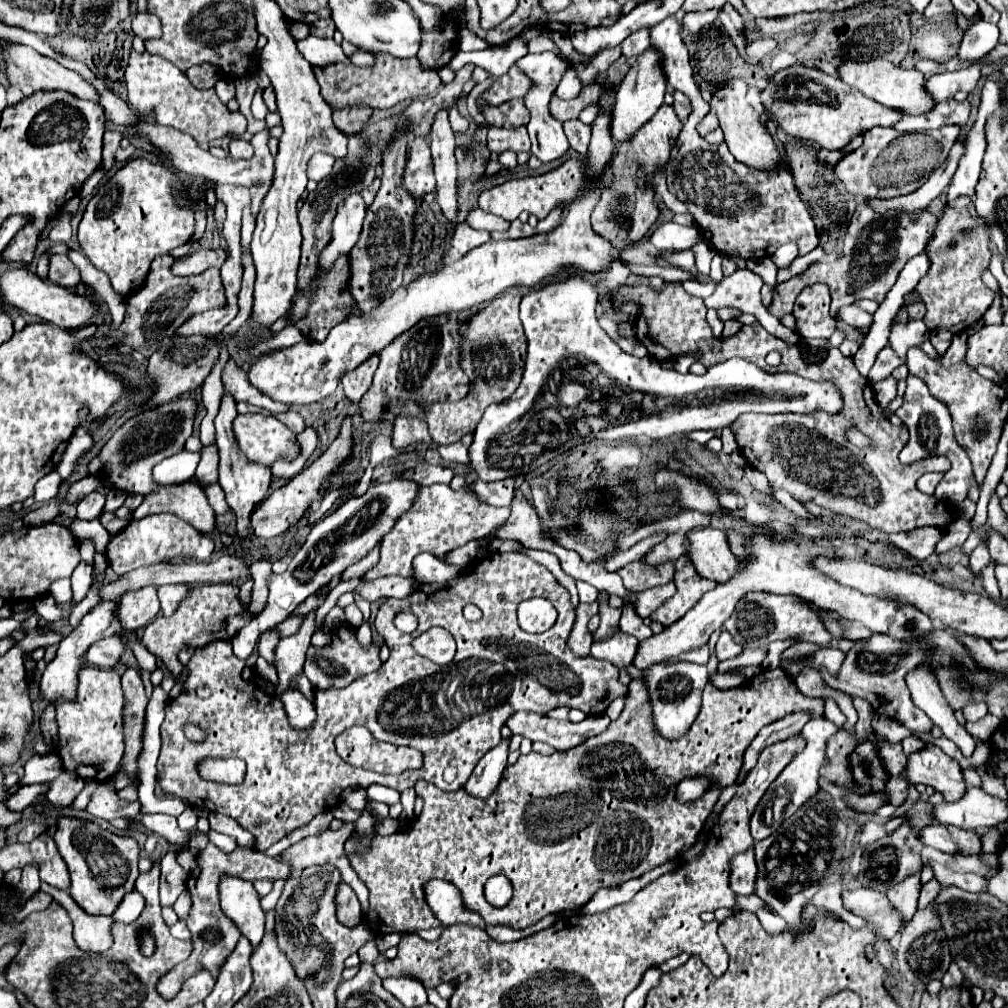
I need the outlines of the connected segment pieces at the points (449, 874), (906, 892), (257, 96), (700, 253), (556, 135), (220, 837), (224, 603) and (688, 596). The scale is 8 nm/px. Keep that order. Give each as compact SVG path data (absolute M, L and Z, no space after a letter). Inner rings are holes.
M784 669L760 671L744 687L728 691L720 691L708 682L702 693L702 709L690 731L678 741L668 741L652 727L646 689L642 689L640 681L630 681L628 695L624 697L624 711L604 733L568 753L556 751L554 755L544 757L530 751L528 755L522 755L514 765L506 767L496 793L488 799L470 797L464 789L446 793L432 783L418 781L414 789L418 797L422 797L424 809L418 819L408 821L404 831L388 837L374 837L372 849L364 857L352 855L354 841L346 841L350 865L370 891L368 921L382 935L392 931L416 933L430 929L430 909L422 893L422 885L428 879L446 879L454 883L462 893L464 907L478 913L486 925L526 929L550 913L586 905L598 889L612 889L628 879L640 877L656 865L684 855L698 841L698 833L710 817L720 793L710 789L704 797L692 803L676 803L674 789L680 779L714 777L718 781L736 781L742 767L742 755L758 731L764 725L798 711L808 713L812 719L824 717L824 701L802 695ZM492 875L508 877L514 887L512 901L502 909L488 905L484 899L484 885Z
M920 875L908 877L906 881L902 881L902 883L888 889L890 905L902 917L902 923L906 923L914 917L918 893L920 893Z
M258 89L258 91L254 93L254 101L252 101L252 115L254 115L256 119L264 119L266 113L268 113L268 107L266 107L264 101L262 101L262 89Z
M700 241L700 243L694 243L692 245L692 251L696 253L696 269L700 275L708 275L710 273L710 259L716 255L712 243L708 241Z
M540 53L540 55L526 55L526 57L520 57L516 63L514 63L520 71L524 71L532 85L528 89L528 93L524 95L524 105L526 109L530 111L530 123L528 123L528 133L530 133L530 141L532 141L532 153L540 159L540 161L554 161L558 157L562 157L566 151L568 151L568 141L566 141L566 135L562 131L562 123L556 121L550 113L550 99L552 99L552 93L554 89L560 85L564 73L568 69L572 69L572 61L570 59L562 59L558 57L556 53Z
M210 831L210 833L212 833L212 843L218 845L222 851L224 851L224 847L238 847L238 845L236 845L236 839L230 837L230 835L216 833L216 831Z
M202 585L202 587L190 587L186 597L180 601L178 609L174 611L174 615L164 617L158 615L150 625L144 627L140 643L156 657L160 659L162 667L166 667L166 671L172 677L180 677L182 671L186 669L178 655L180 649L186 647L206 647L208 643L216 641L216 639L232 639L242 627L246 627L254 615L250 613L250 603L252 599L246 603L240 599L240 587L236 585ZM232 623L232 629L230 629Z
M688 555L678 557L674 561L674 567L676 567L676 575L674 575L676 593L656 613L652 613L652 619L662 625L670 625L670 623L678 621L686 611L690 611L702 599L702 595L706 591L710 591L718 585L716 581L698 577L698 571L694 569Z

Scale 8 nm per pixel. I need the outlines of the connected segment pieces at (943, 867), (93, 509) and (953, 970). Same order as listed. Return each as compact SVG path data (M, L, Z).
M922 849L920 859L924 865L930 865L934 879L942 885L958 885L966 891L984 891L986 879L996 873L980 863L978 857L968 855L948 855L938 849Z
M92 491L90 495L86 495L84 499L78 501L78 517L86 519L86 521L98 519L104 511L104 503L106 503L106 495Z
M952 963L952 965L950 965L950 969L948 969L948 973L946 973L946 975L944 975L944 979L942 979L942 985L944 985L946 989L950 989L950 987L960 987L960 985L962 985L962 981L964 981L962 971Z

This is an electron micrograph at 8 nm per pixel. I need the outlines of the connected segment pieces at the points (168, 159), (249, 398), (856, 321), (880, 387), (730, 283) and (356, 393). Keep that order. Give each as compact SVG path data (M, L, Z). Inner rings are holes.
M138 121L136 125L136 135L142 141L148 141L154 145L154 149L158 151L158 157L164 165L172 167L178 173L186 173L192 177L204 177L204 179L214 179L218 183L232 183L232 185L244 185L250 189L252 195L252 215L258 215L258 209L262 205L262 199L266 197L268 189L270 189L270 181L274 175L274 157L268 151L268 131L261 131L254 134L250 140L254 149L254 157L248 161L236 161L232 157L226 159L218 159L212 157L208 151L204 151L194 137L174 129L174 127L166 127L166 125L156 125L156 123L146 123L146 121Z
M230 357L222 369L222 381L224 381L224 389L230 391L234 395L236 401L246 401L252 403L260 409L266 409L270 413L280 413L280 411L288 411L290 405L284 403L276 403L274 399L266 397L262 391L258 391L246 377L246 373L236 365L236 361Z
M854 305L842 309L838 319L844 319L848 325L872 325L872 315L854 307Z
M888 377L880 383L876 383L874 387L874 397L876 397L876 403L880 407L888 407L890 401L896 397L896 379L894 377Z
M742 269L738 273L732 273L730 277L724 277L716 291L704 301L708 309L722 309L722 307L738 307L742 313L752 313L772 335L786 339L786 343L798 343L798 335L784 327L778 319L774 319L768 309L760 301L760 287L764 281L752 273L750 269Z
M372 355L364 363L360 363L354 371L348 371L340 377L344 393L352 403L358 403L362 399L362 393L370 389L370 381L372 381L376 367L378 367L378 355Z

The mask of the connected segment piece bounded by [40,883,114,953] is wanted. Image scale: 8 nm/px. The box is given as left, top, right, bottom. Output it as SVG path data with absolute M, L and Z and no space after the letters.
M42 883L40 889L50 893L54 897L54 901L68 911L68 915L74 923L74 941L80 949L104 953L112 945L112 935L110 935L110 925L114 923L112 917L86 913L84 909L80 909L76 905L76 901L68 893L62 893L60 889L48 887L46 883Z

